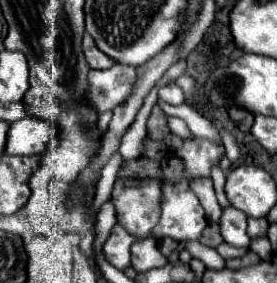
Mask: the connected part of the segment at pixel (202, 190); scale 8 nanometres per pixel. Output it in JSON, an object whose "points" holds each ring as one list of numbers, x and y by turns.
{"points":[[193,177,193,181,189,185,191,185,191,191,197,195,197,199,201,201,209,223,217,223,221,217,221,207,217,203,211,177]]}

